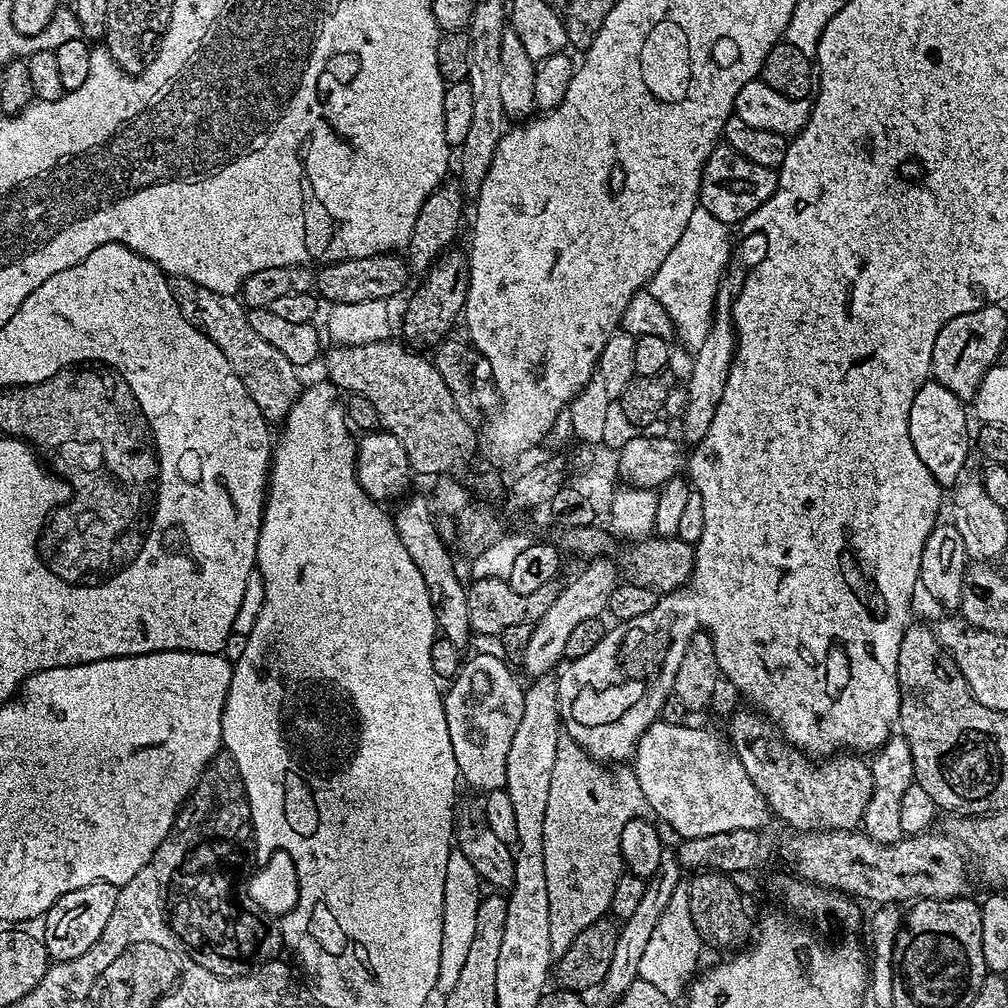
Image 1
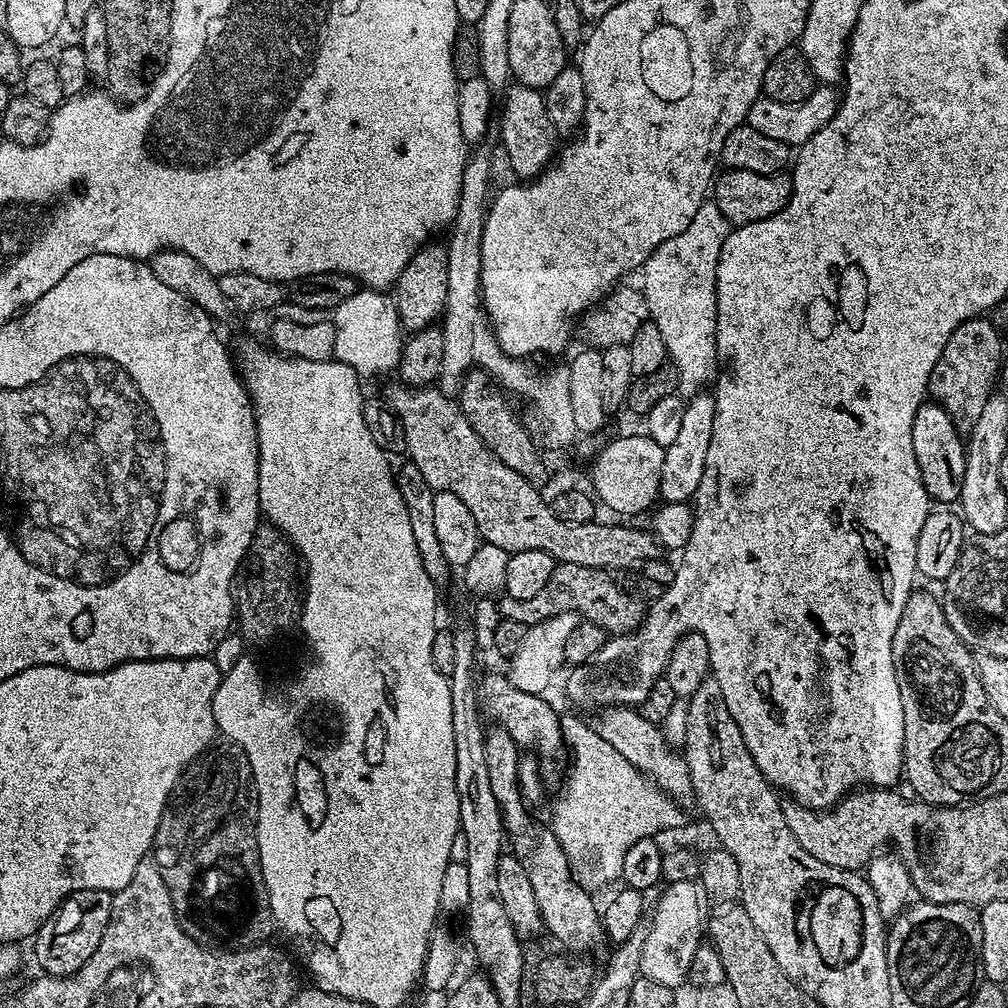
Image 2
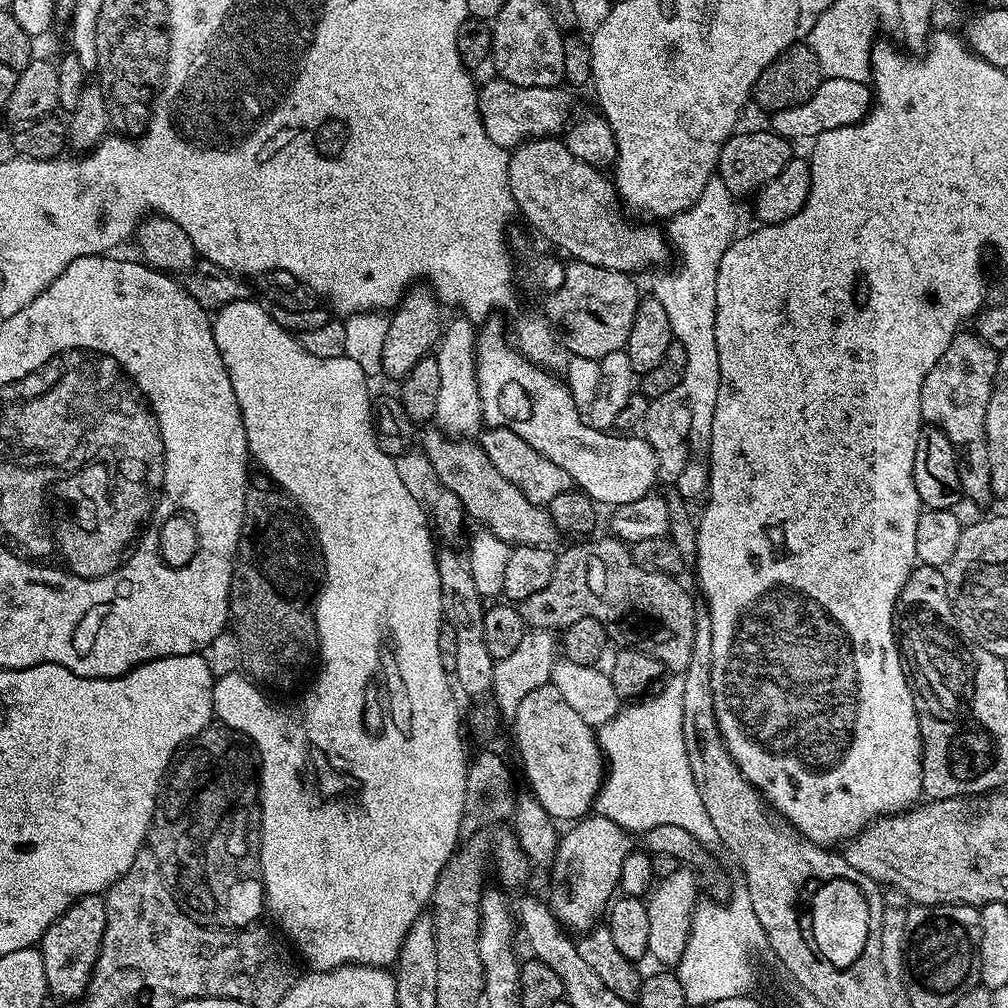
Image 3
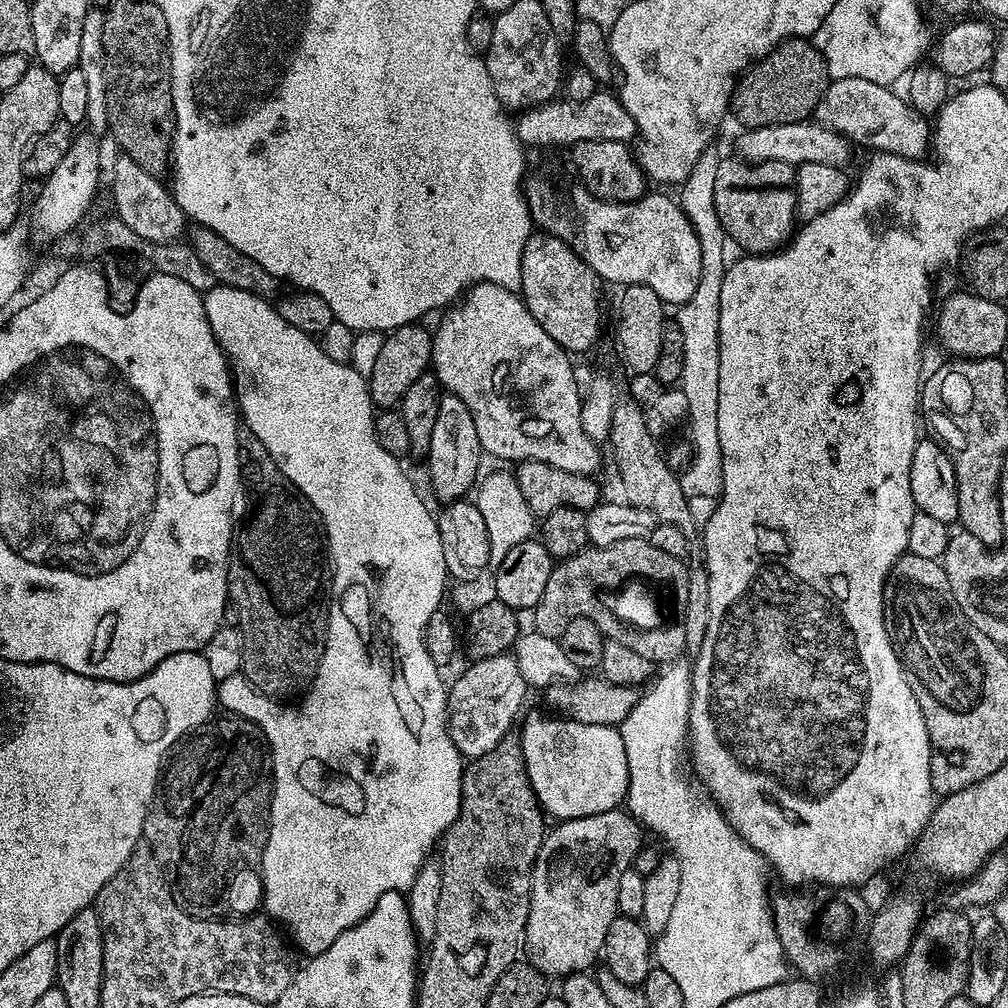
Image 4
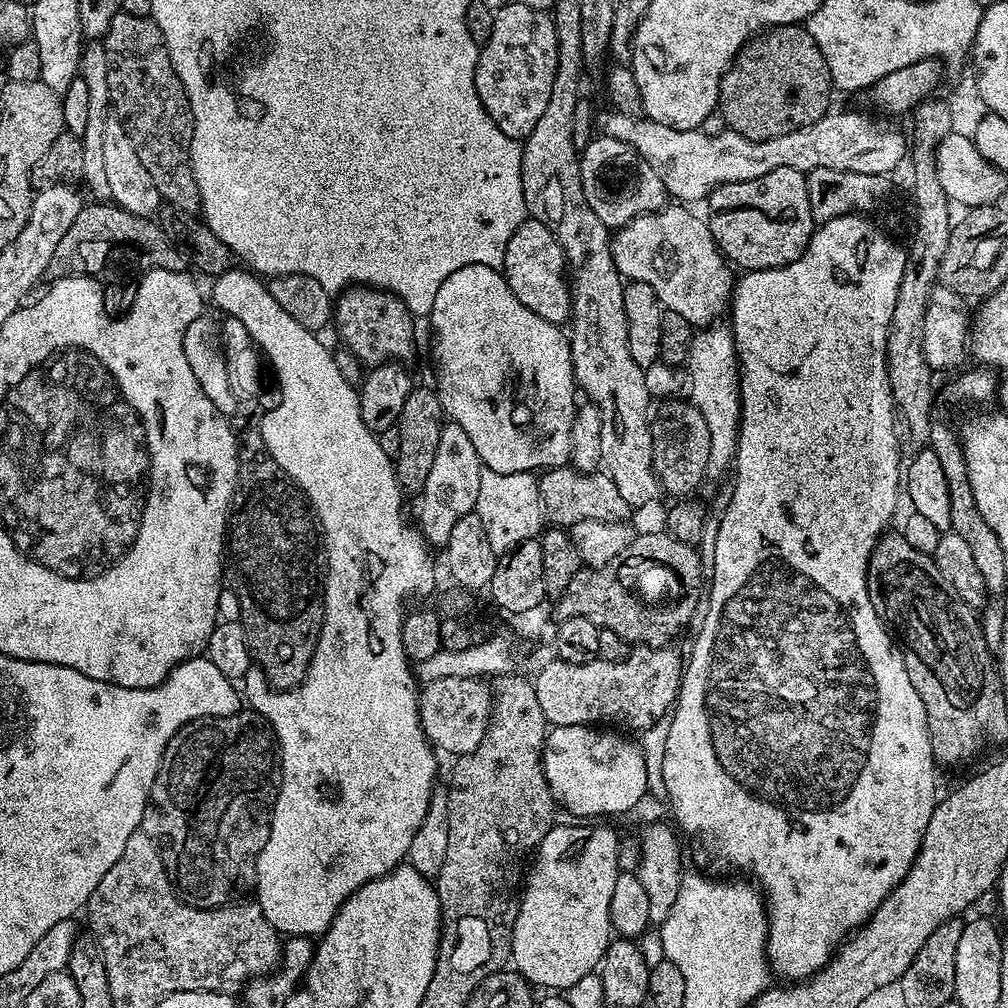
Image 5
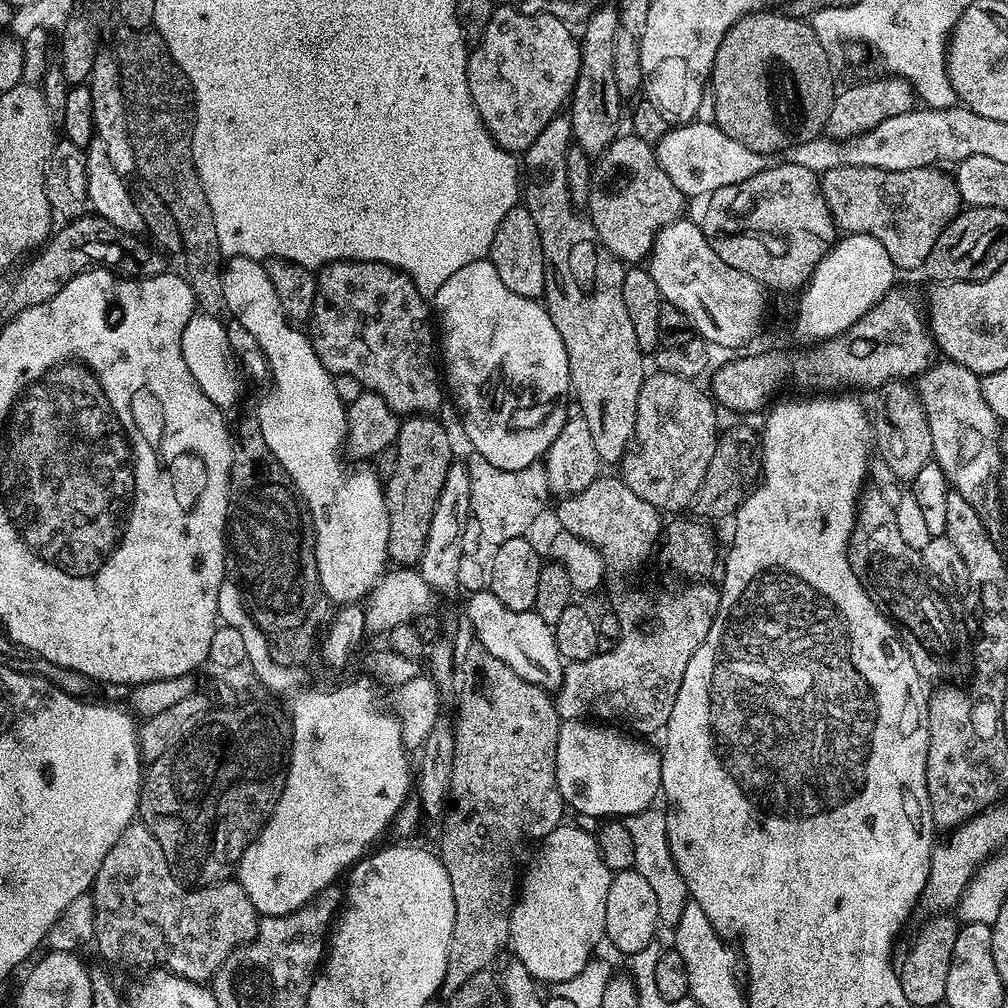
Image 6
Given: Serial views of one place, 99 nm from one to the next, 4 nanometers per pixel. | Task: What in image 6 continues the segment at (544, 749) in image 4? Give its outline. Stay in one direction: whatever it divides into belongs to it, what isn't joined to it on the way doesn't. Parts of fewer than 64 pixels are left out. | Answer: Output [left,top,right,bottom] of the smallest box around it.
[556,720,661,818]

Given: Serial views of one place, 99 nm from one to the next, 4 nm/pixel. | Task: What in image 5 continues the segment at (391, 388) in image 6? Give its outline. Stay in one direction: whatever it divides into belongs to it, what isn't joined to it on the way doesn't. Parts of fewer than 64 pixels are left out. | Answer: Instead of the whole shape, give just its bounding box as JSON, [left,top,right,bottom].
[334,286,416,366]

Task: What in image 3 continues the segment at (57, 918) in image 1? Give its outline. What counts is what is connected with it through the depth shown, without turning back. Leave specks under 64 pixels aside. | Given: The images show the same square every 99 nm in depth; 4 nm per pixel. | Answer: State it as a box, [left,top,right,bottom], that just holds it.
[39,896,106,1002]

